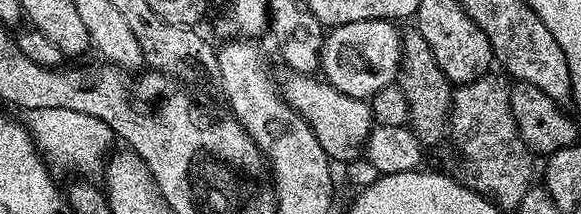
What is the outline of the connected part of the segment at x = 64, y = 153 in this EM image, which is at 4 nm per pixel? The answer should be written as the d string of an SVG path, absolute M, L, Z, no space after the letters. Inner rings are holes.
M45 107L30 110L29 128L35 137L35 147L43 154L52 170L72 169L75 175L95 175L104 168L112 148L111 128L93 115L81 115L81 111L65 111L61 107ZM39 133L43 133L43 137Z

